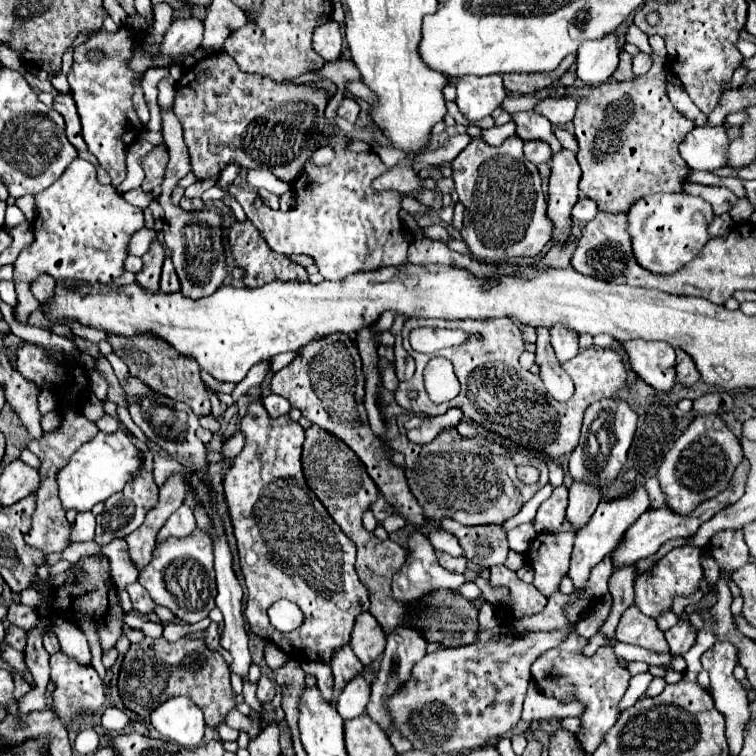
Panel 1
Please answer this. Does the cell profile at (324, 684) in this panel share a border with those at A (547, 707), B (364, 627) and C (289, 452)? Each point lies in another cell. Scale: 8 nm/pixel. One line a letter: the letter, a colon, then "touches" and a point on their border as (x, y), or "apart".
A: apart
B: apart
C: touches (315, 661)

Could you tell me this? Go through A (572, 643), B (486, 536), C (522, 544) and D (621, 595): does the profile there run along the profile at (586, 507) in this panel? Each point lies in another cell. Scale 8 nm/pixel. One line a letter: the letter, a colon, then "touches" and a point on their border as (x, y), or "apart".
A: apart
B: apart
C: apart
D: apart

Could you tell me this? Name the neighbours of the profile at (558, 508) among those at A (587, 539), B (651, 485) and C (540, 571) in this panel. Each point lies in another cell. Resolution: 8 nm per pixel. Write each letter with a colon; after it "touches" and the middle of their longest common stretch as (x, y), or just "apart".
A: apart
B: apart
C: touches (549, 531)

